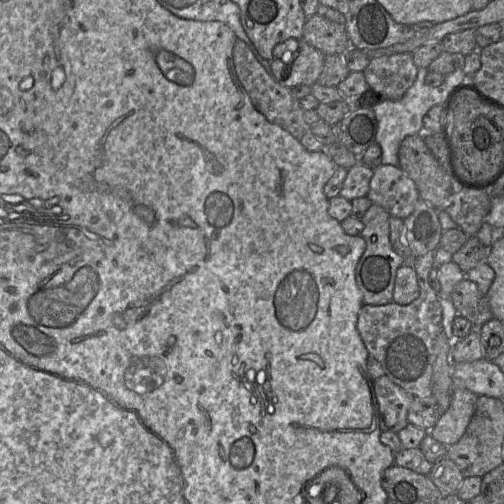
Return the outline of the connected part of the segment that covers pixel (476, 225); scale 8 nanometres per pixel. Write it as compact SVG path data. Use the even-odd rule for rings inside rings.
M456 188L444 212L468 237L475 236L485 223L492 197L487 191Z

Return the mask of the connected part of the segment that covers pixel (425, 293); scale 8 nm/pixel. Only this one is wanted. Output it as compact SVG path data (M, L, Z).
M434 251L414 259L412 267L416 272L420 290L418 298L406 305L394 302L385 305L363 305L357 320L357 330L369 356L379 362L384 369L384 375L414 397L421 398L432 395L431 381L435 362L435 341L438 334L443 331L440 297L429 284L429 274L434 266Z

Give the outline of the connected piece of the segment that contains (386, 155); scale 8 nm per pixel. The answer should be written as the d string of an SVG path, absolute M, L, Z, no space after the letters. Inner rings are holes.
M459 67L454 72L445 75L445 80L441 85L433 87L427 85L425 81L429 72L429 68L419 68L414 84L402 98L383 100L372 107L378 123L376 144L382 149L382 165L399 166L398 151L401 142L411 135L423 135L423 119L428 111L433 106L447 104L461 86L472 82Z

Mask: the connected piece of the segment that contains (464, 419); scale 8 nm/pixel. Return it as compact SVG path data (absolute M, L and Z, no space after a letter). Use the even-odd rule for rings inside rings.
M457 384L451 395L448 409L428 434L446 446L458 442L475 412L477 398L475 393Z

